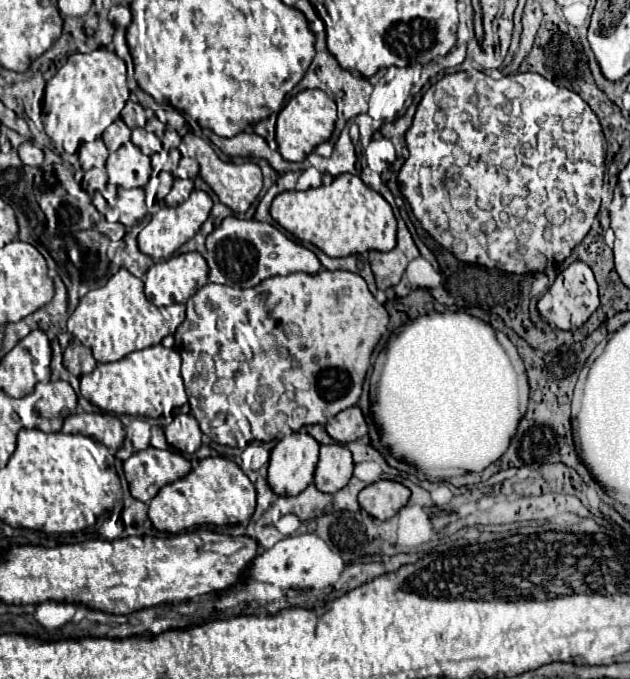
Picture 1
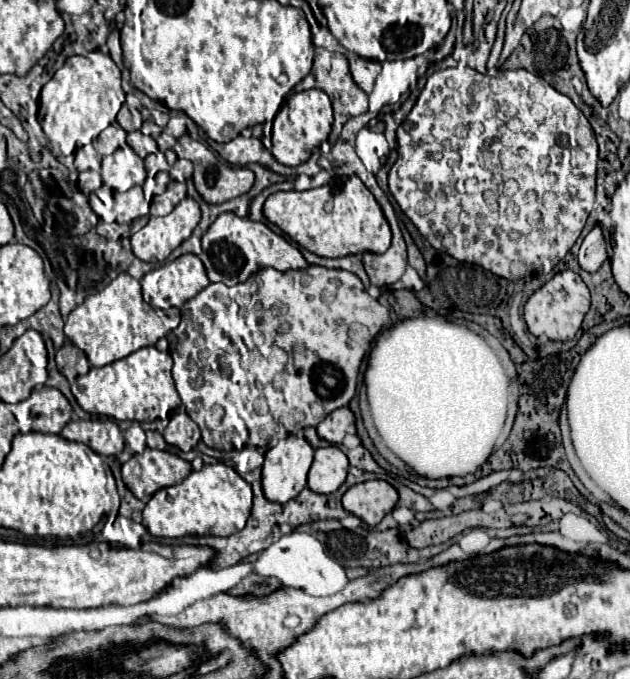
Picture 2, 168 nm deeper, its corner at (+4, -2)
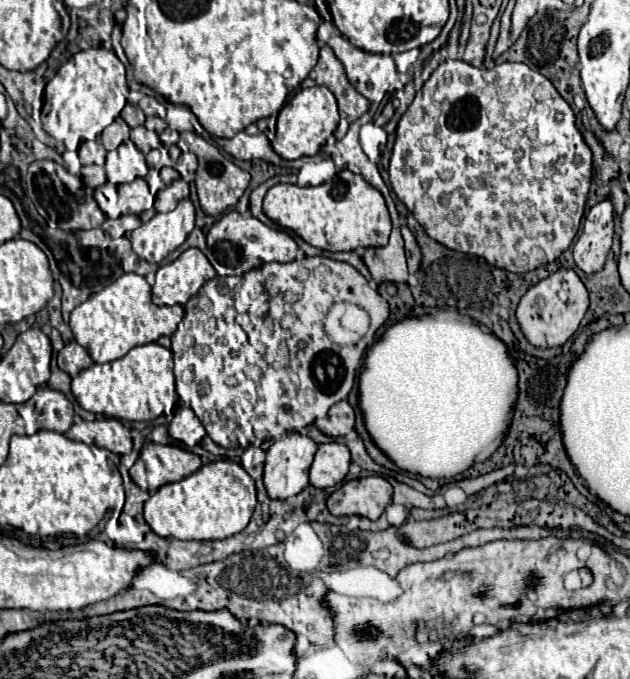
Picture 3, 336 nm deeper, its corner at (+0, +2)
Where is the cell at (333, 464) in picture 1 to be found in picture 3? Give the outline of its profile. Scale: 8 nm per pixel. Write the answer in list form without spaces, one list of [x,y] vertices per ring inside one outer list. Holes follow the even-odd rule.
[[[331,441],[319,445],[319,451],[311,465],[311,485],[317,489],[327,489],[341,483],[349,471],[349,463],[349,449],[343,443]]]

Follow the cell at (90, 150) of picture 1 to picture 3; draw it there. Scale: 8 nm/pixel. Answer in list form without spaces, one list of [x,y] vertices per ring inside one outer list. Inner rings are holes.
[[[100,135],[97,137],[97,141],[85,141],[85,143],[77,149],[77,153],[79,153],[83,165],[97,163],[99,166],[104,165],[107,154],[103,145],[101,145]]]

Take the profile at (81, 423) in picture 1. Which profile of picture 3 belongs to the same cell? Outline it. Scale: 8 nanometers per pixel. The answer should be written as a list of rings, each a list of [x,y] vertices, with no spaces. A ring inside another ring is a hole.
[[[97,419],[75,423],[67,433],[69,439],[81,441],[87,445],[97,445],[117,455],[127,455],[133,449],[131,433],[119,419]]]

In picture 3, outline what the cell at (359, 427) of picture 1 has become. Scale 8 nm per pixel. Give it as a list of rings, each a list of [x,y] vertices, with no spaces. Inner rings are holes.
[[[343,400],[335,403],[323,419],[315,421],[315,425],[319,427],[321,433],[329,437],[343,437],[354,429],[355,418],[354,408],[347,400]]]

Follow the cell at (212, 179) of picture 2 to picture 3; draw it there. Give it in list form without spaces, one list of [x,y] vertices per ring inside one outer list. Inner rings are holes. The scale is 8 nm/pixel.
[[[183,133],[183,139],[187,141],[189,151],[193,151],[197,155],[197,159],[199,159],[199,167],[197,167],[197,175],[195,175],[195,187],[197,187],[201,209],[209,217],[221,215],[225,209],[229,209],[231,205],[235,205],[239,201],[239,197],[247,189],[251,177],[249,177],[247,171],[243,171],[241,167],[237,167],[235,163],[225,159],[217,147],[207,143],[197,133]]]

